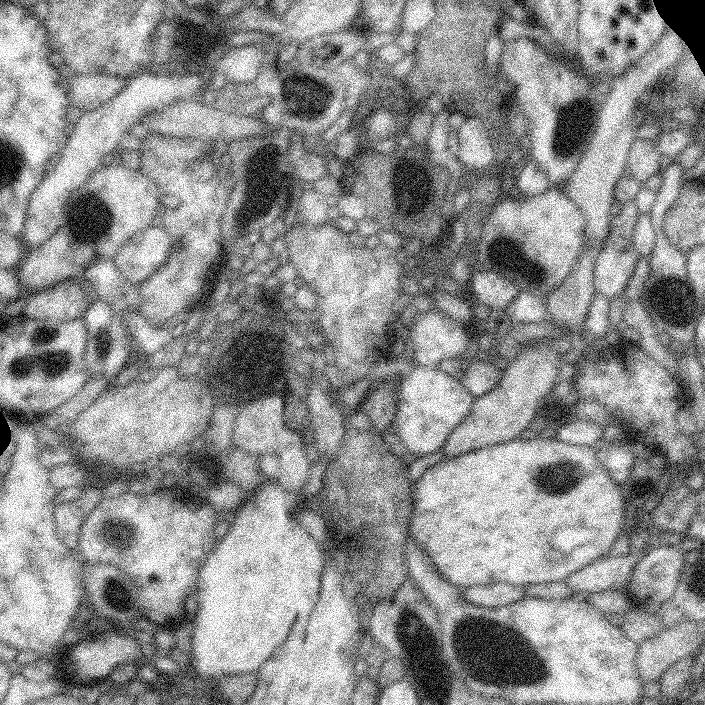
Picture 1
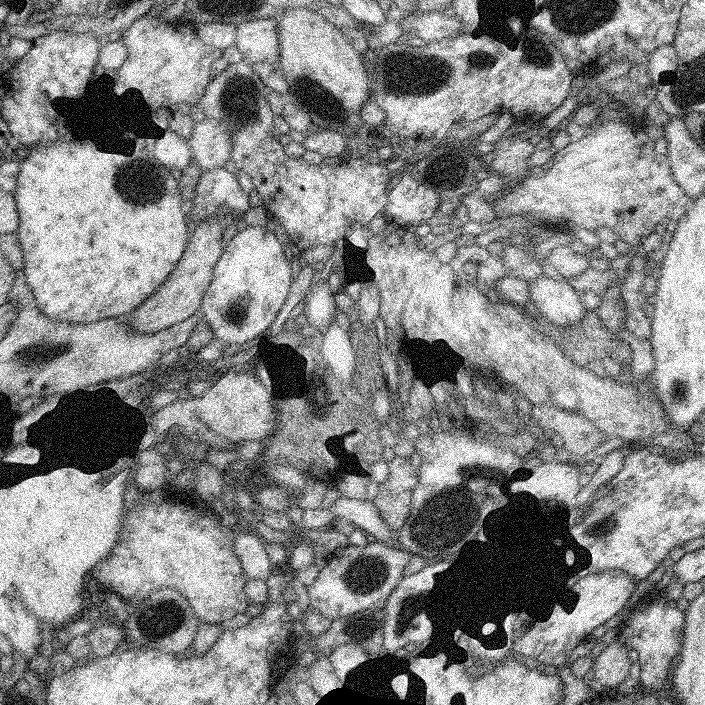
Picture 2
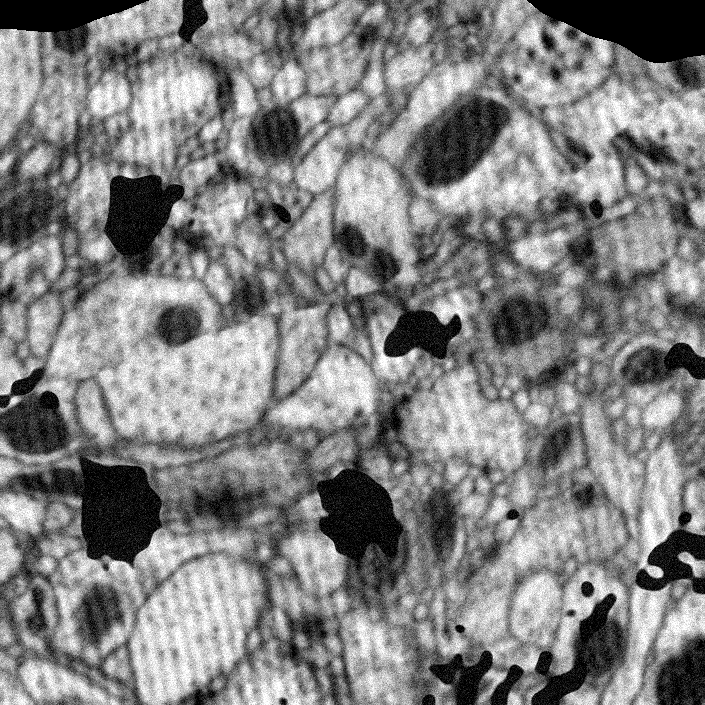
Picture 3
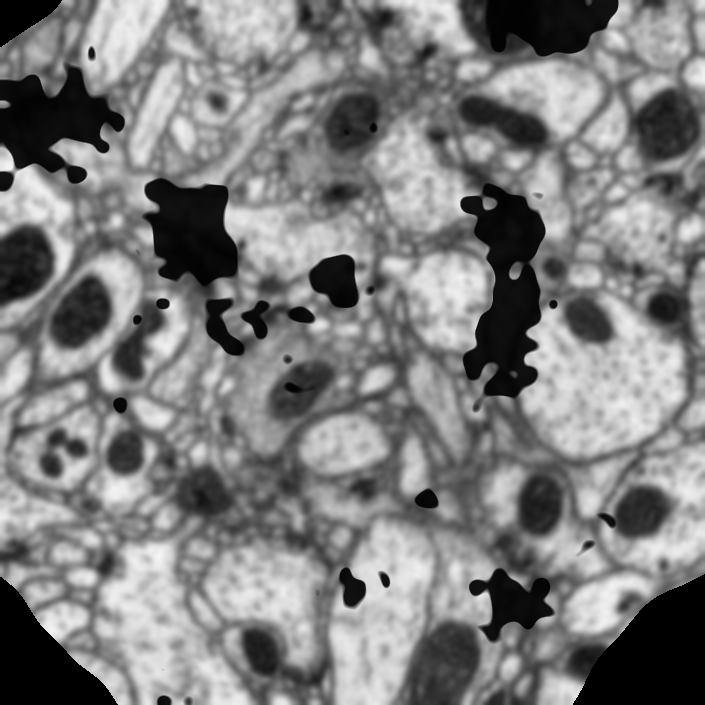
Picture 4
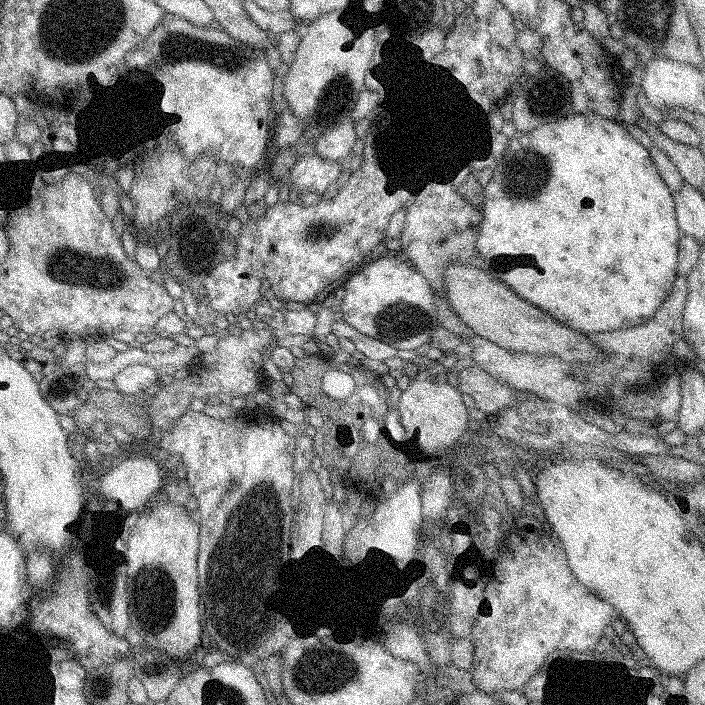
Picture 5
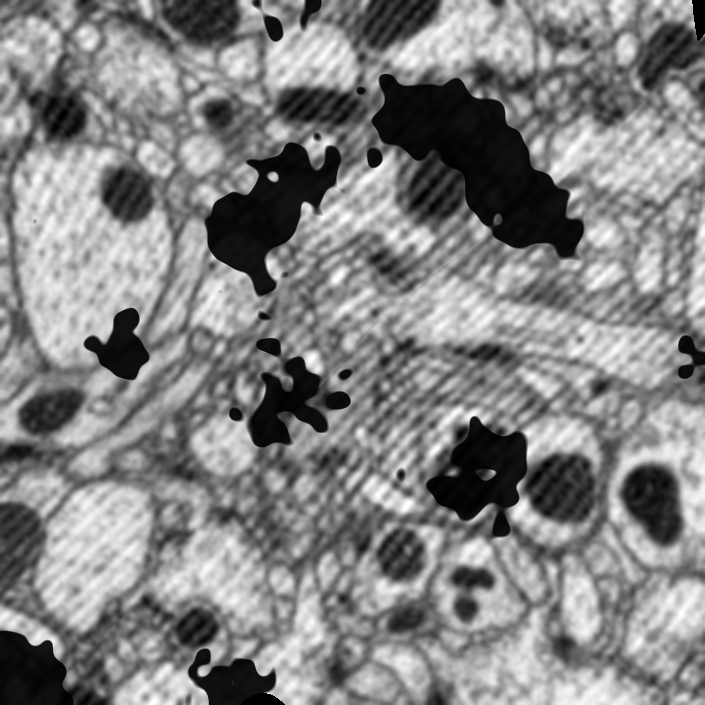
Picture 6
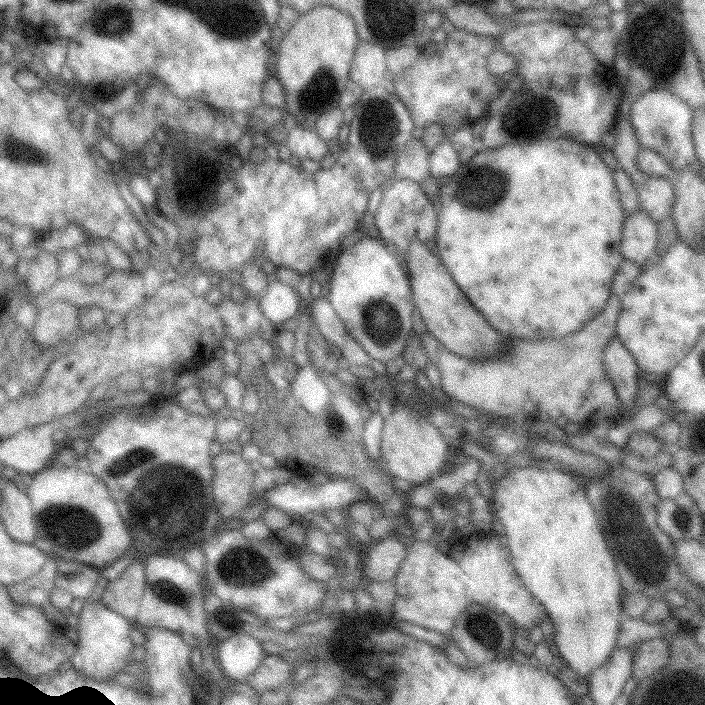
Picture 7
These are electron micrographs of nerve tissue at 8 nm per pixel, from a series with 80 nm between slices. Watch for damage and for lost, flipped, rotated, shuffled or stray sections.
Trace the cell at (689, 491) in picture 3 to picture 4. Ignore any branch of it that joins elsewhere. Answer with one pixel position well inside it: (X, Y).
(282, 242)

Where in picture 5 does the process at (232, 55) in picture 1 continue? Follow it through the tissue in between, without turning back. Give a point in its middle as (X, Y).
(134, 379)

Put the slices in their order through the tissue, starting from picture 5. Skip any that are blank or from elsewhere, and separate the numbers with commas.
5, 7, 2, 6, 4, 3, 1

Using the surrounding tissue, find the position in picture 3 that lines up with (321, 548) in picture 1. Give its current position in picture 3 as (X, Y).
(228, 544)

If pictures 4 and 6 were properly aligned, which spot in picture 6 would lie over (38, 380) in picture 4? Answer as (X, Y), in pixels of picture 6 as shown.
(548, 555)

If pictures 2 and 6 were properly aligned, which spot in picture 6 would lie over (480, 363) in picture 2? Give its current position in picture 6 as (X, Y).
(491, 347)

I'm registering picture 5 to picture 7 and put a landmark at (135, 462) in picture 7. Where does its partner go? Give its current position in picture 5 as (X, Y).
(230, 494)

